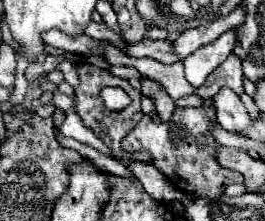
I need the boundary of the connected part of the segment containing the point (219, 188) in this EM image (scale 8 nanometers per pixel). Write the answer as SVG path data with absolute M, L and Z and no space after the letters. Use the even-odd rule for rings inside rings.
M200 106L200 108L176 108L172 118L168 122L150 122L150 118L142 118L134 130L130 130L124 140L122 140L122 150L124 152L138 152L146 150L152 154L154 166L170 180L170 184L178 190L184 190L194 196L206 196L206 198L216 198L224 194L228 184L240 184L244 182L242 174L232 172L222 168L216 158L216 142L212 134L208 132L208 124L216 120L216 114L212 108Z

